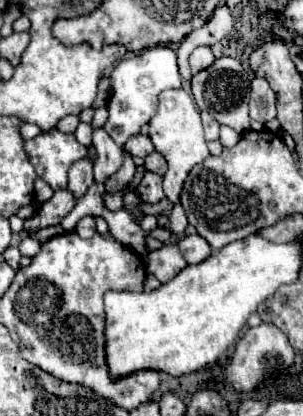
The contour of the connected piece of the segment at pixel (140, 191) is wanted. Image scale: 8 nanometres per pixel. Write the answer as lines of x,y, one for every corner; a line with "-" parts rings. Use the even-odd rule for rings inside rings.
145,172
145,176
143,176
143,180
141,180
141,184
135,188
135,192
137,192
137,196
141,196
141,200
143,202
147,202
147,204
155,204
155,202
159,202
165,194
163,194
163,188
161,188
161,176
159,174
155,174
155,172

